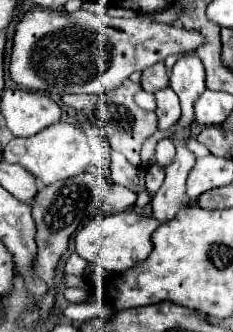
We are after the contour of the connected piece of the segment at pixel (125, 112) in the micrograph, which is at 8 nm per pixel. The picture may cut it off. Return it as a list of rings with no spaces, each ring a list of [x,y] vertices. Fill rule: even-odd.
[[[126,80],[120,88],[104,94],[104,96],[86,96],[86,94],[76,94],[76,96],[62,96],[62,102],[66,106],[72,106],[72,108],[80,108],[88,118],[90,122],[96,122],[108,142],[110,142],[110,148],[112,150],[118,150],[122,152],[130,164],[138,166],[140,164],[140,146],[142,142],[156,132],[158,128],[158,122],[156,122],[156,114],[154,112],[148,112],[148,110],[142,110],[136,102],[134,102],[134,94],[140,90],[140,84],[134,84],[130,80]]]

